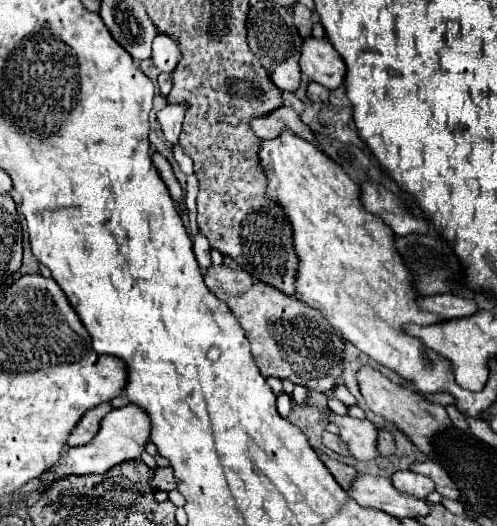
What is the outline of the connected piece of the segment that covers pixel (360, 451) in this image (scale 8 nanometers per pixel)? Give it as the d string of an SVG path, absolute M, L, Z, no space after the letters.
M327 410L326 415L329 420L333 420L340 427L340 437L348 443L350 453L358 461L372 461L380 453L376 449L376 439L378 439L378 429L374 423L368 419L352 419L352 417L340 417L332 410Z

